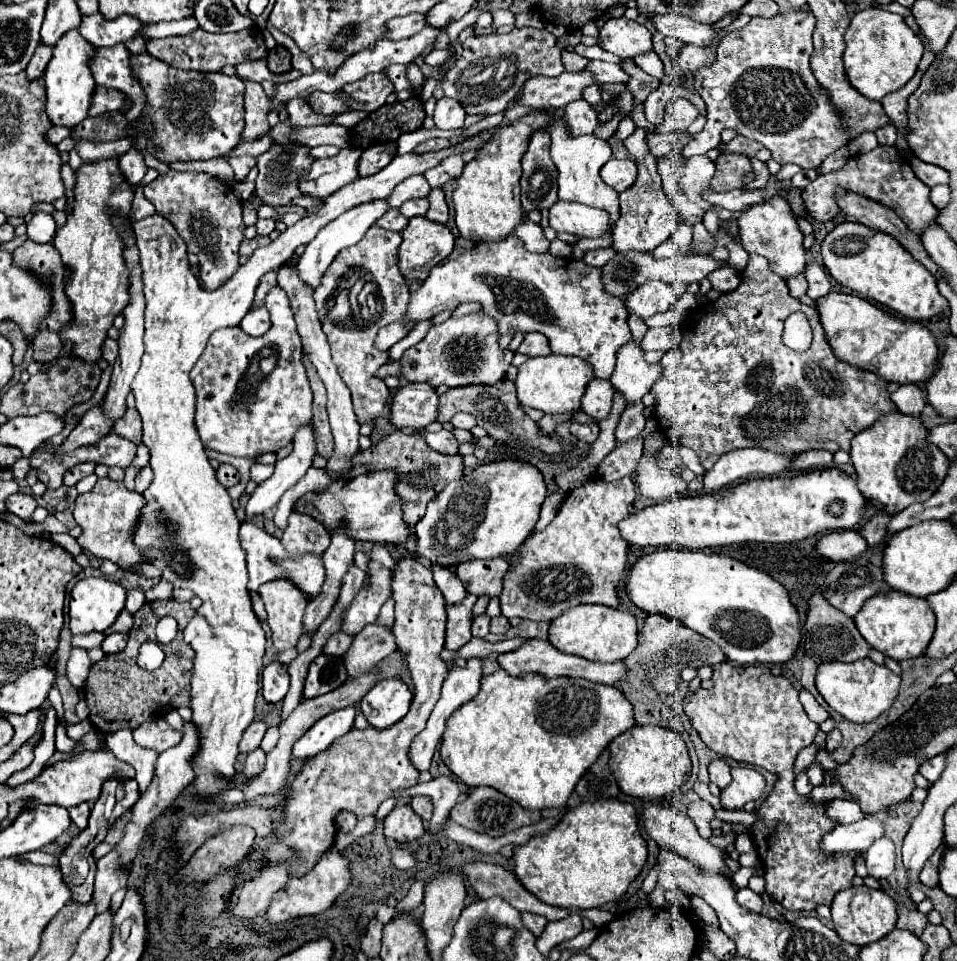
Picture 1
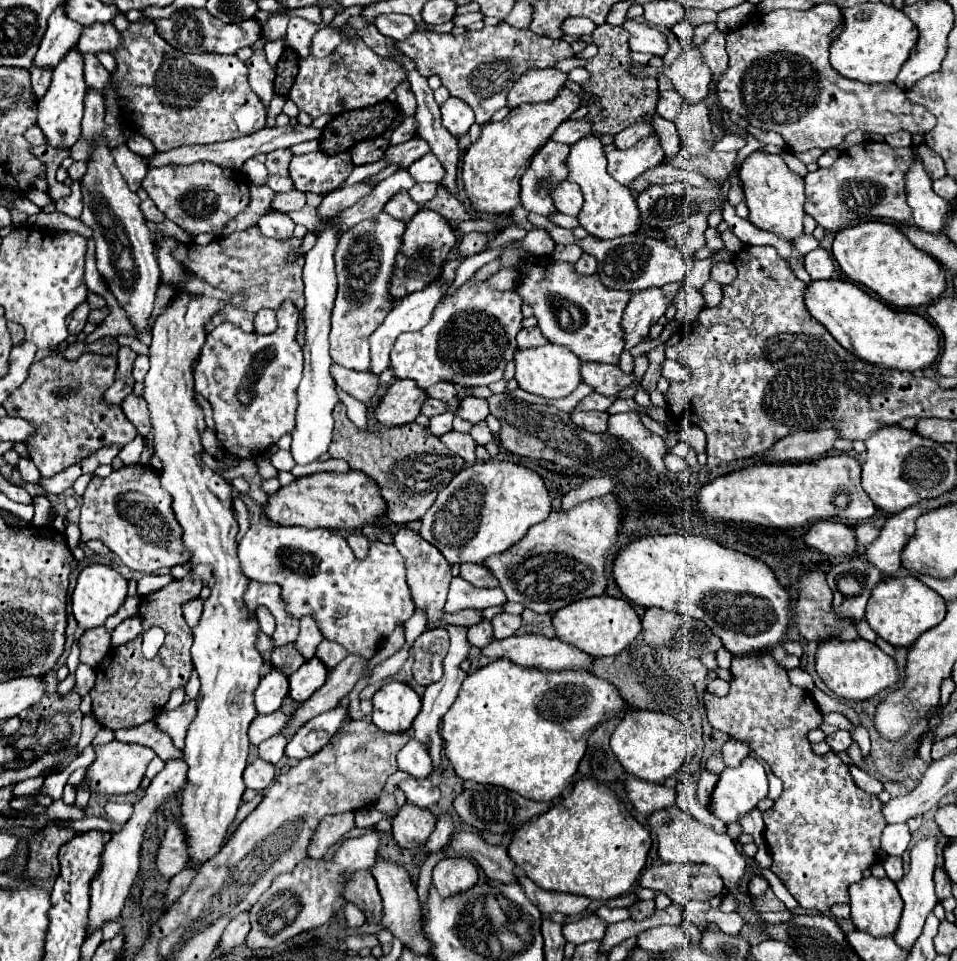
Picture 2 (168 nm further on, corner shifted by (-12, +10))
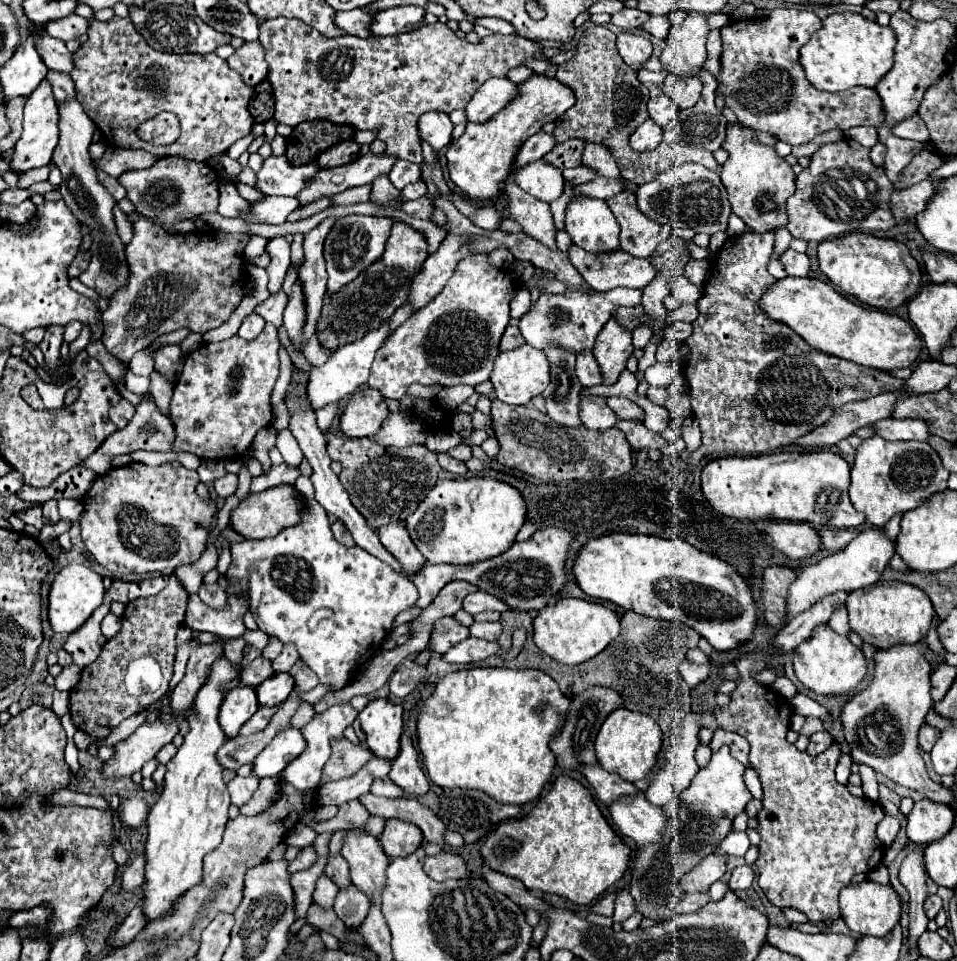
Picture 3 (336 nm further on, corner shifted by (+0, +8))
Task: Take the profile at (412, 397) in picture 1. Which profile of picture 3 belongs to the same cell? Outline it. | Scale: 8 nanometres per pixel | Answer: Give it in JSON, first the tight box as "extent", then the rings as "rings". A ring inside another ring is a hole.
{"extent":[339,388,389,438],"rings":[[[363,388],[351,396],[345,404],[343,414],[339,418],[341,432],[349,438],[373,436],[383,420],[389,416],[389,410],[383,402],[383,396],[375,388]]]}

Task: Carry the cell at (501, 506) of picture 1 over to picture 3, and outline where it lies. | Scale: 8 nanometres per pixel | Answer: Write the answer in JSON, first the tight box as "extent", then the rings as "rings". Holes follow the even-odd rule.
{"extent":[405,478,525,564],"rings":[[[443,478],[431,488],[405,526],[417,550],[431,564],[475,564],[505,552],[525,522],[521,494],[493,478]]]}

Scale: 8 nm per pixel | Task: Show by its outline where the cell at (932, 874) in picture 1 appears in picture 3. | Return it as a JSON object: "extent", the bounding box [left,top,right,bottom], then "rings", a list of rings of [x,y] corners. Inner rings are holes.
{"extent":[925,894,941,920],"rings":[[[931,894],[931,896],[925,900],[925,914],[927,914],[927,918],[933,920],[939,910],[941,910],[941,898],[939,898],[937,894]]]}

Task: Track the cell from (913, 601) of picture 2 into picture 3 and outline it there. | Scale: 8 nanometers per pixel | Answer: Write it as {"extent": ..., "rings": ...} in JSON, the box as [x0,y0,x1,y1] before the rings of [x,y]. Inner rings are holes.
{"extent":[845,582,935,648],"rings":[[[879,582],[849,592],[845,606],[851,630],[875,648],[889,648],[895,644],[917,644],[927,636],[929,626],[935,618],[935,610],[929,596],[923,590],[905,582]]]}

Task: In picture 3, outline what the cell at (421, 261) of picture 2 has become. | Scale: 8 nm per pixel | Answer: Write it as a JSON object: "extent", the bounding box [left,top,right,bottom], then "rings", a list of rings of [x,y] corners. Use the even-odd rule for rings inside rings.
{"extent":[317,222,427,350],"rings":[[[395,222],[383,256],[375,264],[371,264],[371,268],[361,272],[359,278],[339,288],[339,292],[333,292],[323,302],[321,316],[317,322],[317,336],[319,340],[323,340],[323,346],[337,350],[345,344],[363,338],[367,332],[379,328],[379,324],[391,318],[393,312],[405,302],[407,290],[413,278],[421,272],[425,260],[427,260],[425,236],[403,222]]]}

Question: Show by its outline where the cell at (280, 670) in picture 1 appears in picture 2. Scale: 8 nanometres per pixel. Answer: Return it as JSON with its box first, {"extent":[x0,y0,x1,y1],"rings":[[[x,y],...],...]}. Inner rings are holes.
{"extent":[255,668,287,714],"rings":[[[271,668],[267,676],[261,678],[259,688],[255,690],[255,706],[259,714],[271,714],[279,710],[281,702],[287,696],[287,674],[279,668]]]}

